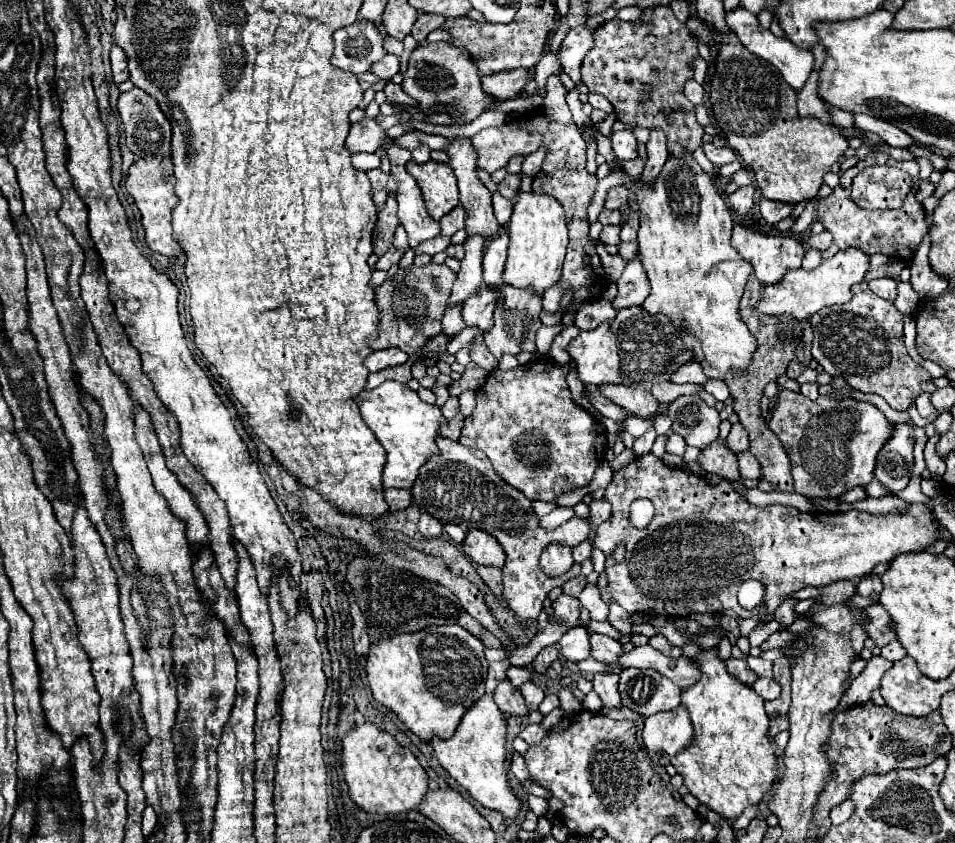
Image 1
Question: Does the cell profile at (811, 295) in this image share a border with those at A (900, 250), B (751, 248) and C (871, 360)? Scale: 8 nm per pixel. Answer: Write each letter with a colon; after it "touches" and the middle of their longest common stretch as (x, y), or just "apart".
A: touches (855, 248)
B: touches (783, 275)
C: touches (837, 303)

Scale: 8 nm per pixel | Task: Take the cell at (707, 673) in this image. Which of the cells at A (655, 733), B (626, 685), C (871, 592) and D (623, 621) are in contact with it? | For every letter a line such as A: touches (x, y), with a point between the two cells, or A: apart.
A: touches (692, 729)
B: touches (679, 696)
C: apart
D: apart

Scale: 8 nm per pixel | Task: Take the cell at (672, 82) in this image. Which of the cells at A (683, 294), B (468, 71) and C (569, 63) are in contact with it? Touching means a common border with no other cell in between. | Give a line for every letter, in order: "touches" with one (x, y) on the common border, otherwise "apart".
A: touches (681, 153)
B: apart
C: touches (590, 48)

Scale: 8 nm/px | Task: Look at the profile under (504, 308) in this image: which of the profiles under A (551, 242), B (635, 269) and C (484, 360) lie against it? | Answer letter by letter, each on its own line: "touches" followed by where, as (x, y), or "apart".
A: touches (522, 287)
B: apart
C: touches (491, 351)

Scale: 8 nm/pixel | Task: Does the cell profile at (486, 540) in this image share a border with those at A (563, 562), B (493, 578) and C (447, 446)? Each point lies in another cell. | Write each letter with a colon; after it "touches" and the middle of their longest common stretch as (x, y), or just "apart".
A: apart
B: touches (489, 565)
C: touches (496, 541)

